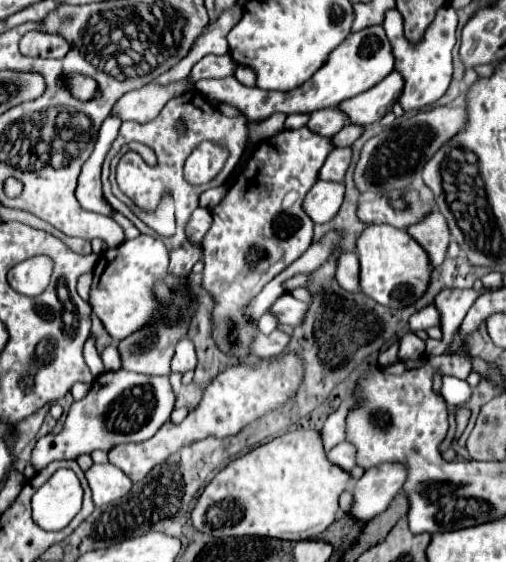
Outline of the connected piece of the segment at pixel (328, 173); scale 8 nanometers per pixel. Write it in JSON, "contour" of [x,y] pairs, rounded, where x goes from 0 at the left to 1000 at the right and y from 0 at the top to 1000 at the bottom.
{"contour":[[[678,262],[678,265],[658,265],[658,272],[646,279],[642,294],[630,304],[630,319],[646,322],[678,322],[690,294],[698,283],[698,265]]]}

